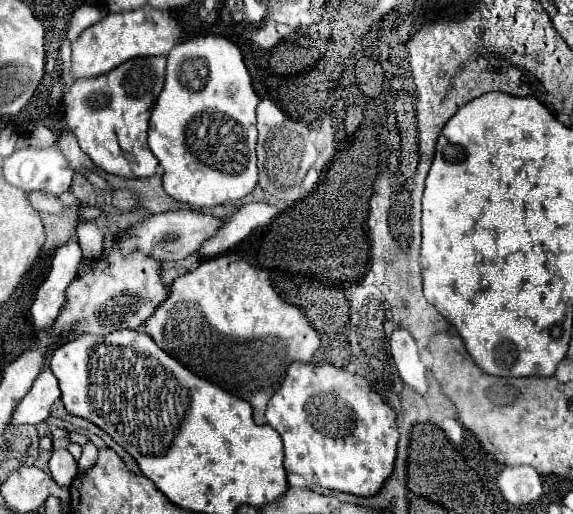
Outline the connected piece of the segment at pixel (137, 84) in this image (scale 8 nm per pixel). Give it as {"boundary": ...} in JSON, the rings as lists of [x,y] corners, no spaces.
{"boundary":[[[154,56],[154,58],[136,58],[120,64],[118,68],[110,70],[104,76],[96,78],[82,78],[76,80],[70,90],[64,96],[66,106],[66,122],[70,130],[74,130],[74,136],[78,138],[80,148],[92,158],[92,162],[102,168],[108,174],[116,174],[122,178],[150,178],[156,172],[158,160],[150,152],[146,144],[146,132],[148,132],[148,118],[152,112],[152,106],[164,86],[164,70],[166,70],[166,56]]]}

